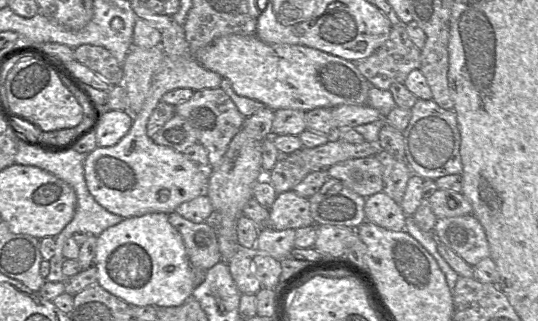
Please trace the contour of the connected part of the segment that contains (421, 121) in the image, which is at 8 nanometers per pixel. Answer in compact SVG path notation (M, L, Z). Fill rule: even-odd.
M418 99L411 108L411 118L402 134L405 163L411 174L435 181L447 175L462 173L460 133L453 110L439 107L432 99Z

